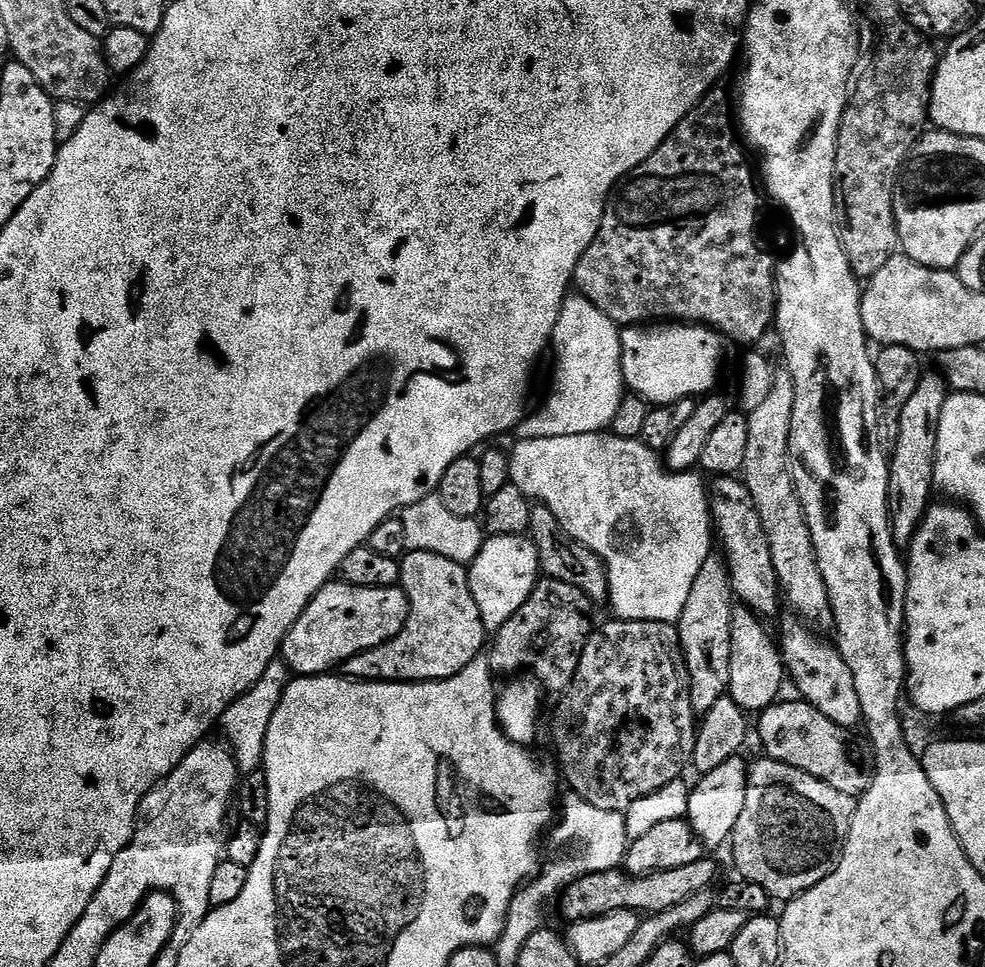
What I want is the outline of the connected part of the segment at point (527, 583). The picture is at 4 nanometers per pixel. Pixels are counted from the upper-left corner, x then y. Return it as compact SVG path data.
M491 536L469 565L469 584L478 603L485 631L495 632L524 605L540 576L537 548L529 537Z

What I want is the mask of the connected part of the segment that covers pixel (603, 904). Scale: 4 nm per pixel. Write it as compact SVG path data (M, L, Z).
M711 858L690 862L690 866L678 866L674 870L655 872L650 876L629 876L627 871L599 872L575 880L558 901L558 909L568 919L569 925L581 924L584 920L602 918L618 910L637 914L665 912L674 906L682 906L696 894L709 891L716 880L716 864Z

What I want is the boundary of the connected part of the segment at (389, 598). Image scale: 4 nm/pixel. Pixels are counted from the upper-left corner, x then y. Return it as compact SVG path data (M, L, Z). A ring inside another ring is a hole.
M329 582L302 610L286 634L282 659L297 677L323 676L339 669L350 658L382 646L399 634L408 621L408 595L403 588L363 588Z

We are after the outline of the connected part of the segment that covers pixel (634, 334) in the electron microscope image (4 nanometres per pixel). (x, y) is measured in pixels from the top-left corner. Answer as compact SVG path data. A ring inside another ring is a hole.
M653 322L647 326L628 326L621 331L622 374L629 393L647 400L649 405L673 404L679 400L704 398L713 391L724 360L725 341L720 333L699 324L683 322Z

